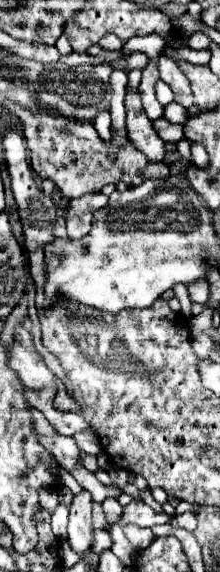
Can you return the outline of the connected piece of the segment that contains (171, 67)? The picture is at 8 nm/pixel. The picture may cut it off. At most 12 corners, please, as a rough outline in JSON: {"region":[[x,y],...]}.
{"region":[[166,52],[160,54],[160,80],[176,94],[184,108],[194,104],[190,82],[178,62]]}

